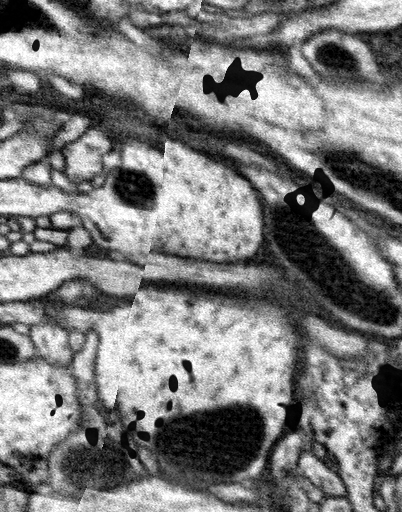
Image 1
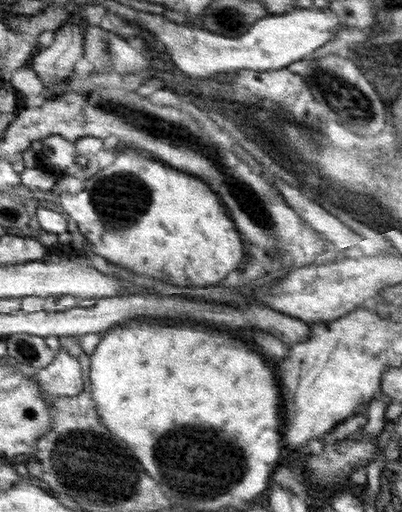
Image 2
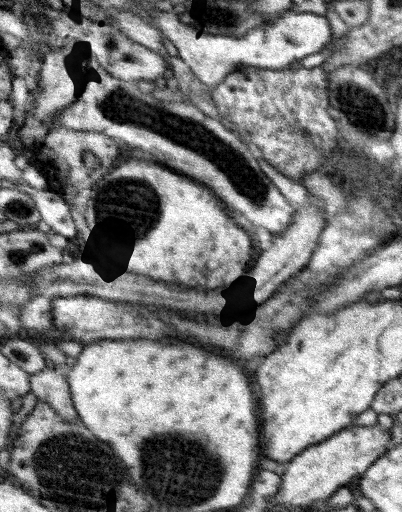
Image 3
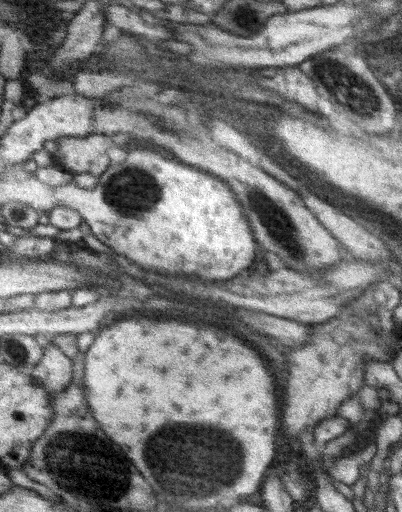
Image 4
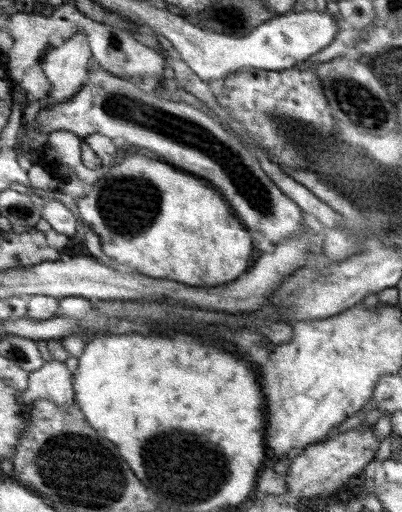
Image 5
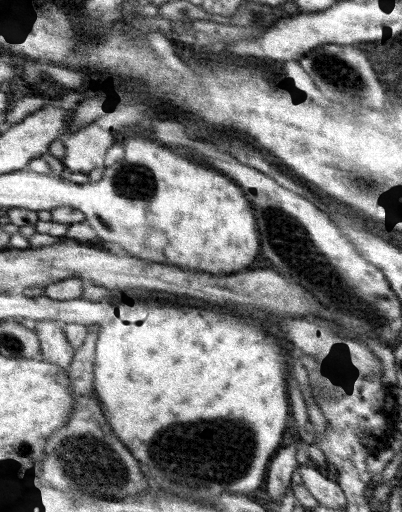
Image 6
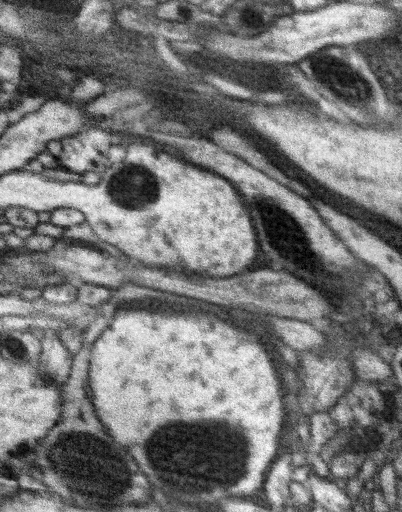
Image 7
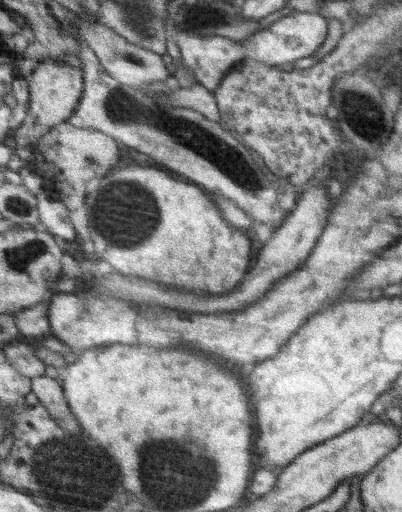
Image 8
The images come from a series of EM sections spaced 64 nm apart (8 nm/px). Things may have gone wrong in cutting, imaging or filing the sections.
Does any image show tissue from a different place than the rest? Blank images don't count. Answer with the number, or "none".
none

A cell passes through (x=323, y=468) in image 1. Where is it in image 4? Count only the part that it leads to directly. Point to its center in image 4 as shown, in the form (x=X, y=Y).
(x=340, y=509)

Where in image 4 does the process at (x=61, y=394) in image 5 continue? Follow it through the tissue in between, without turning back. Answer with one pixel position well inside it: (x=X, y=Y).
(x=54, y=372)

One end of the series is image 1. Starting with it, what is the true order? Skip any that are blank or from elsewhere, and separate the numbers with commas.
1, 6, 7, 4, 2, 5, 3, 8

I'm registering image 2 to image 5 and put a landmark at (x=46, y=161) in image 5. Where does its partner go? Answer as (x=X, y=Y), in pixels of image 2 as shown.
(x=36, y=162)

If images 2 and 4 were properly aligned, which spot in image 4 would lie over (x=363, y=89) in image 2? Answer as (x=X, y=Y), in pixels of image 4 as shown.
(x=373, y=88)

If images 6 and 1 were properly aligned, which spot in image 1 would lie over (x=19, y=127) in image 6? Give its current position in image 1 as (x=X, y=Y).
(x=17, y=135)

